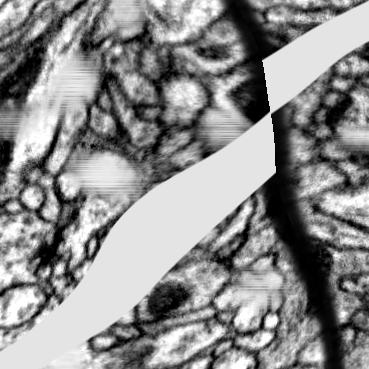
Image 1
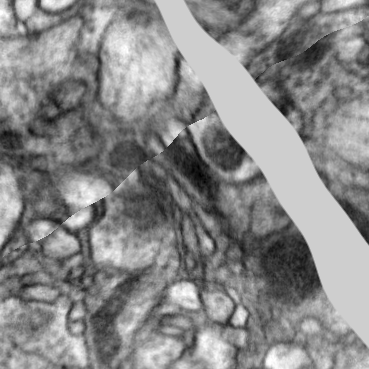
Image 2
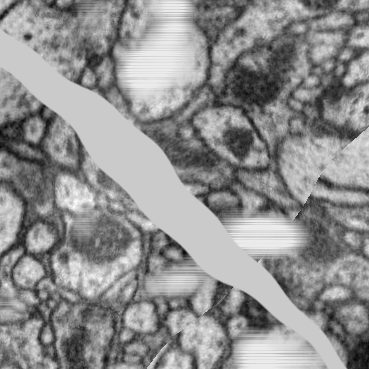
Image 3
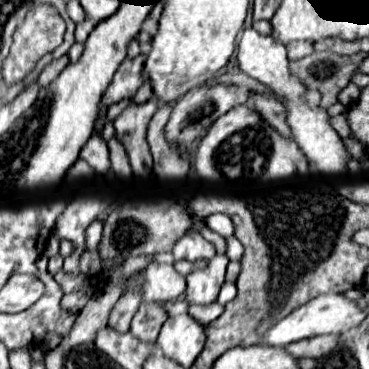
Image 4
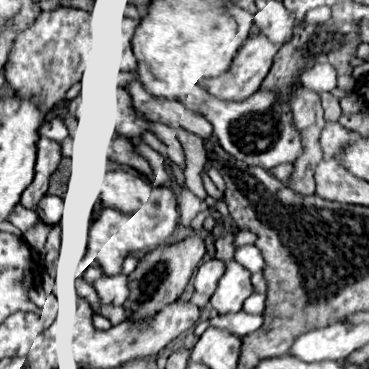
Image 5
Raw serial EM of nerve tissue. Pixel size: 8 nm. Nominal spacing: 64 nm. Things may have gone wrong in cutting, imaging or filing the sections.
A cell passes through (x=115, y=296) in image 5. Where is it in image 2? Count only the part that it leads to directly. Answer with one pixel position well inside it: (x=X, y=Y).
(x=73, y=291)

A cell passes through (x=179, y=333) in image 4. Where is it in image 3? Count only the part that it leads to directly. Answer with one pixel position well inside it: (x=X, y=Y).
(x=202, y=334)

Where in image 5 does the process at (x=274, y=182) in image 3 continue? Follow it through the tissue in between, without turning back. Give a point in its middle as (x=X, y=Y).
(x=334, y=183)

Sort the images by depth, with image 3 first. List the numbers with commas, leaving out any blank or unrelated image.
3, 2, 5, 1, 4

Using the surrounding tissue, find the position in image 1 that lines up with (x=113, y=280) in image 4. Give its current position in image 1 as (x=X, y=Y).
(x=157, y=330)

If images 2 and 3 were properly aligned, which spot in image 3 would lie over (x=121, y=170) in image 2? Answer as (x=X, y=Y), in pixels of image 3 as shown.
(x=104, y=187)

